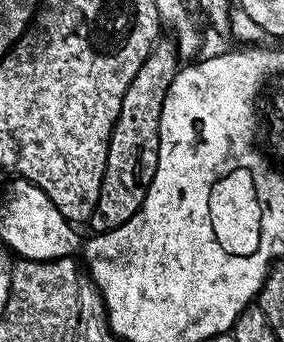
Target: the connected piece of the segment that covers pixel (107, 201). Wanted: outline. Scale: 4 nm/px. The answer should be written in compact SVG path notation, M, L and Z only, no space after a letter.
M161 38L154 44L143 66L139 66L139 74L135 74L131 86L127 86L119 118L109 139L99 202L95 202L95 210L87 221L94 233L110 232L123 226L123 222L131 219L143 206L159 162L159 122L163 114L163 98L167 98L167 90L178 70L177 47L172 39Z

